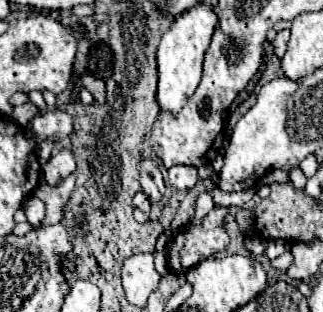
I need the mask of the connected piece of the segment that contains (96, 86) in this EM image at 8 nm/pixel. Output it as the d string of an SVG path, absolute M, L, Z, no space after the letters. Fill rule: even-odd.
M83 75L83 85L87 91L91 91L91 95L95 97L97 103L107 103L107 89L105 89L105 81L95 79L93 75Z

